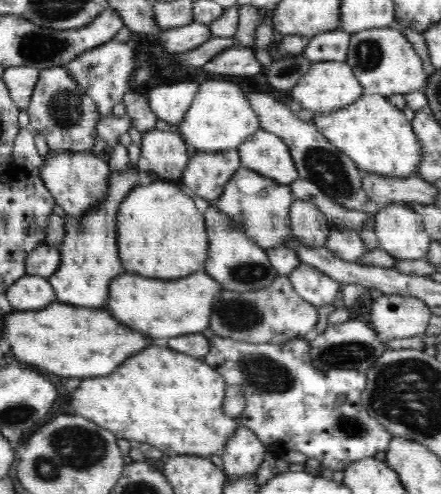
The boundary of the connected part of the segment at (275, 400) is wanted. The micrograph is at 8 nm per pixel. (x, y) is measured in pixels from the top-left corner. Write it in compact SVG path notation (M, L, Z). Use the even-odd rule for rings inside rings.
M215 336L209 340L209 353L203 357L203 361L206 365L213 367L224 378L227 386L241 386L246 405L242 413L237 417L239 425L247 427L259 440L262 441L267 447L283 447L283 451L301 451L303 455L307 457L313 457L323 463L326 470L344 471L344 469L354 461L358 459L368 458L374 456L379 451L386 451L390 447L391 441L394 439L392 434L383 428L383 425L378 420L373 419L367 411L363 409L359 401L361 395L366 387L366 373L361 370L342 369L336 368L331 371L318 370L314 367L313 357L310 355L310 339L289 339L285 343L247 343L240 342L231 338L222 338ZM339 395L345 395L348 400L342 405L336 405Z

